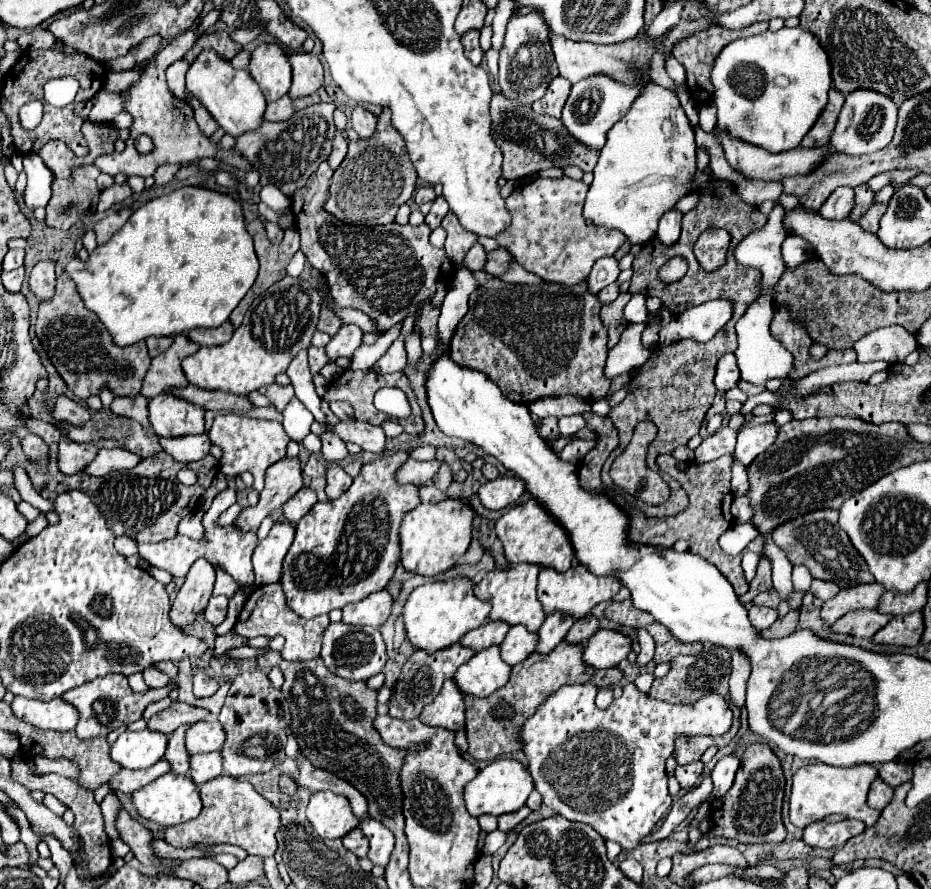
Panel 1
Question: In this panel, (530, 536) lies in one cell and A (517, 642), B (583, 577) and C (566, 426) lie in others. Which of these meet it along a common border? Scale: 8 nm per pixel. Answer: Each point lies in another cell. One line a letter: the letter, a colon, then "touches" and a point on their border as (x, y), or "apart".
A: apart
B: touches (556, 570)
C: apart

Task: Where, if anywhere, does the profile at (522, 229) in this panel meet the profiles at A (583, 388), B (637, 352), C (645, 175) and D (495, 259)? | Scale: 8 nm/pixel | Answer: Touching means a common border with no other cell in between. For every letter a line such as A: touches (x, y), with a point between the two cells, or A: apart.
A: touches (565, 285)
B: apart
C: touches (594, 223)
D: touches (509, 251)

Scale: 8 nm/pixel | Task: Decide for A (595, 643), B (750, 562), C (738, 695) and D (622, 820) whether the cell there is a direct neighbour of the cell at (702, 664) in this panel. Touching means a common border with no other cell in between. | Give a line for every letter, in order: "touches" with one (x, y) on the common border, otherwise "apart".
A: apart
B: apart
C: touches (730, 663)
D: touches (686, 703)

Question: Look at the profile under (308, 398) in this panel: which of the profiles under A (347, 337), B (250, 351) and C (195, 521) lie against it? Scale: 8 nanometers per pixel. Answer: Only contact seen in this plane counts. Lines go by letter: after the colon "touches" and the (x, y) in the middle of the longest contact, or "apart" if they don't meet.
A: apart
B: touches (293, 358)
C: apart

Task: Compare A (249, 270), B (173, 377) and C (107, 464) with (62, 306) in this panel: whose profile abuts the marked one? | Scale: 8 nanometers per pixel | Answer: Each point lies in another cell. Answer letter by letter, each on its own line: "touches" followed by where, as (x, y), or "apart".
A: touches (97, 315)
B: touches (145, 375)
C: apart

